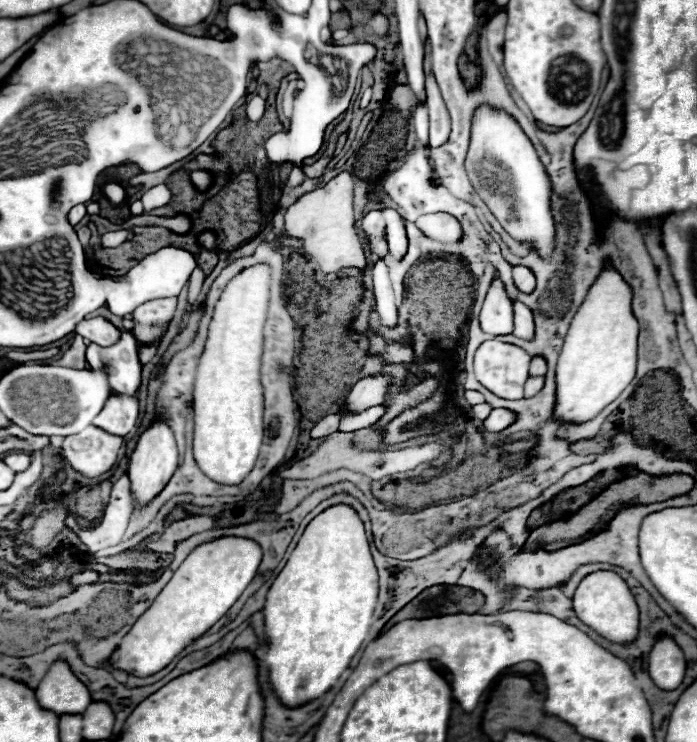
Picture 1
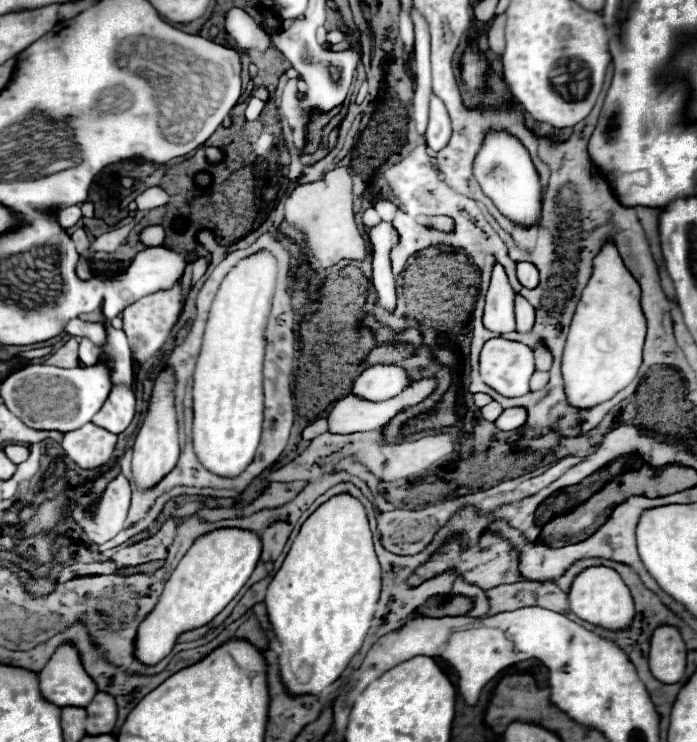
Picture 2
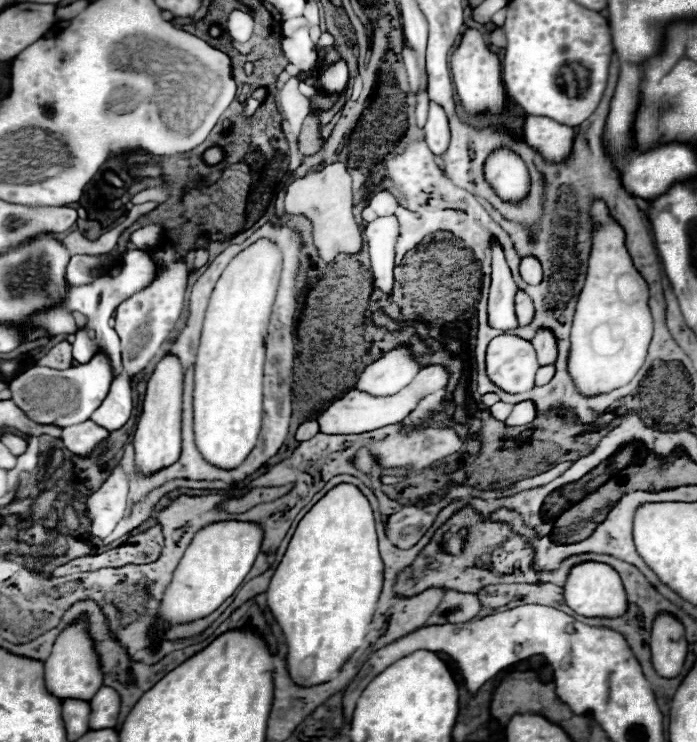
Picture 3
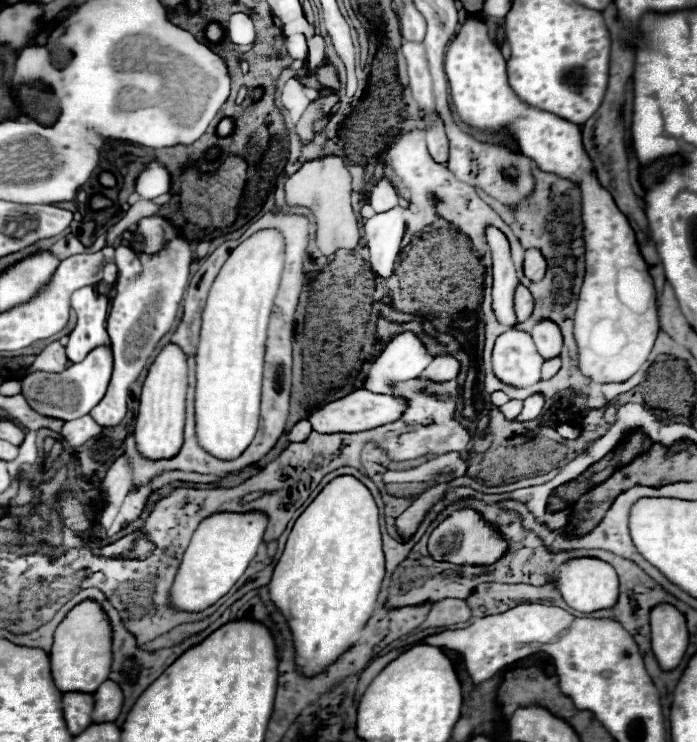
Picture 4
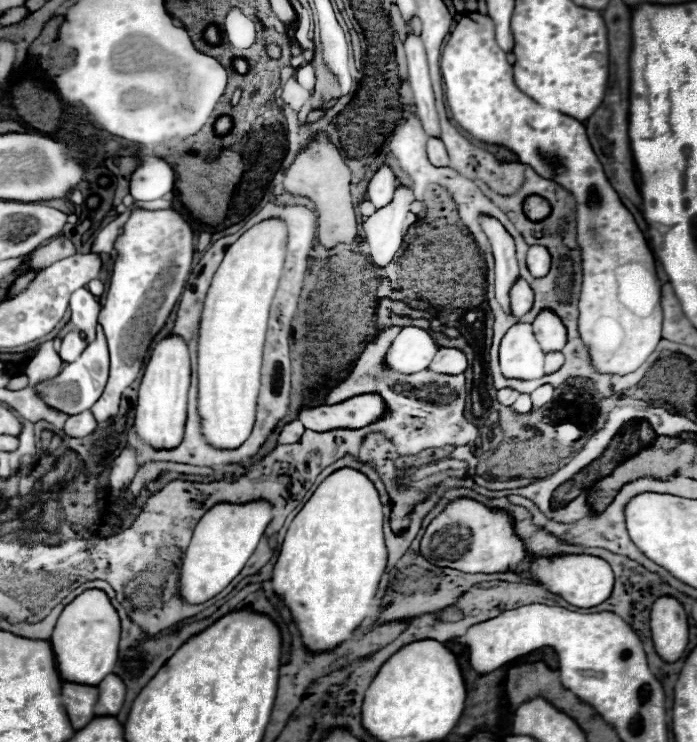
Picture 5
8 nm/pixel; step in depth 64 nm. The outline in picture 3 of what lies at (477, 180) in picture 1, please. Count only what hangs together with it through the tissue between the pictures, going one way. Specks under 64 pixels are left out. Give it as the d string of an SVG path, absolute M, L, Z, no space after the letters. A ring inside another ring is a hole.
M500 150L486 162L486 180L502 198L524 198L530 188L530 178L518 154Z

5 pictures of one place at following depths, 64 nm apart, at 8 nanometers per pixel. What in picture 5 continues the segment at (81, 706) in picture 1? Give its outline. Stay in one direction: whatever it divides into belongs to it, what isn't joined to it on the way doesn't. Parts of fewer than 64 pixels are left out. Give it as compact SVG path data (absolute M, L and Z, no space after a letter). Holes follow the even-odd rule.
M92 588L78 594L70 604L66 604L52 632L52 648L60 678L82 684L100 684L104 676L114 670L120 634L120 616L104 590Z

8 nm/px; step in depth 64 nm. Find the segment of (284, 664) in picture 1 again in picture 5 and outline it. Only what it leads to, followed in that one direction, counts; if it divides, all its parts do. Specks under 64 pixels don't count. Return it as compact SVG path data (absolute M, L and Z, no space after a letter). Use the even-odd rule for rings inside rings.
M340 468L320 482L290 522L272 574L274 592L292 610L310 650L340 644L368 614L386 568L384 512L376 486L356 468Z

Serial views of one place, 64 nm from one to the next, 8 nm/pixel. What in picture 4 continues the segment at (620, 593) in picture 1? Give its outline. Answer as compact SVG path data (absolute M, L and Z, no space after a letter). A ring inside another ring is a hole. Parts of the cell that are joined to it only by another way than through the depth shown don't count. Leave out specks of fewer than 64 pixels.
M592 558L568 560L568 564L558 568L554 586L562 594L564 602L580 612L594 612L600 608L608 608L618 600L618 576L614 568L604 560L592 560Z

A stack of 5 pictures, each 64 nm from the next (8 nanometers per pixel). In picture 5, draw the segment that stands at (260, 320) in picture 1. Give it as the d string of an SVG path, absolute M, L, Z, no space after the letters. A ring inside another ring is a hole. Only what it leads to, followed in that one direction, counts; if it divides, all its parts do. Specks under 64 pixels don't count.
M268 218L248 228L234 244L228 246L216 276L208 288L198 338L198 412L202 418L202 432L216 448L236 448L252 432L256 420L256 398L260 390L262 348L268 328L270 304L278 288L286 258L286 224L280 218Z

